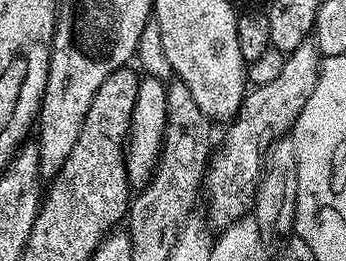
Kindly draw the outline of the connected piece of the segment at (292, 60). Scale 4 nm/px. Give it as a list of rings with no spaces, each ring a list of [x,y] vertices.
[[[307,39],[286,55],[283,70],[271,82],[246,91],[241,109],[226,127],[230,128],[210,159],[203,179],[204,187],[209,187],[209,216],[217,226],[235,222],[252,209],[253,199],[257,197],[257,184],[261,180],[261,168],[265,165],[265,154],[274,140],[292,133],[293,123],[299,118],[303,106],[307,106],[307,98],[311,98],[315,82],[319,82],[322,59],[317,45],[312,39]]]

